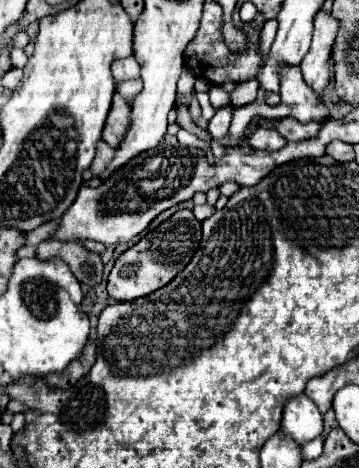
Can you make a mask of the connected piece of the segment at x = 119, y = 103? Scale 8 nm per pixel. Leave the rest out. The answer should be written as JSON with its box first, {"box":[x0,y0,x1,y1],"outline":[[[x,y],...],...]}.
{"box":[102,93,132,147],"outline":[[[114,93],[114,101],[112,101],[112,109],[102,133],[102,139],[110,145],[110,147],[118,147],[120,141],[124,139],[128,127],[130,127],[130,113],[132,107],[128,105],[128,101],[124,97],[120,97],[118,93]]]}

